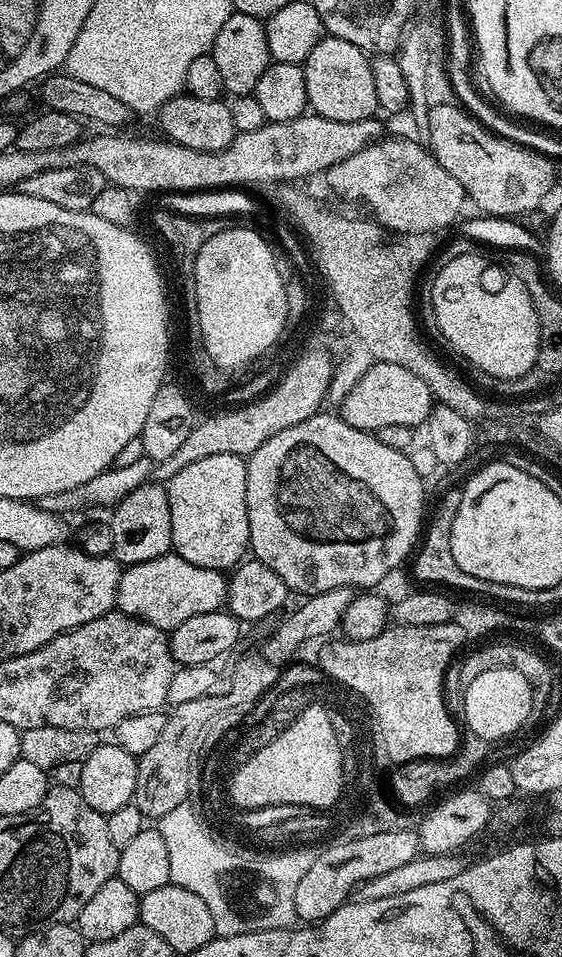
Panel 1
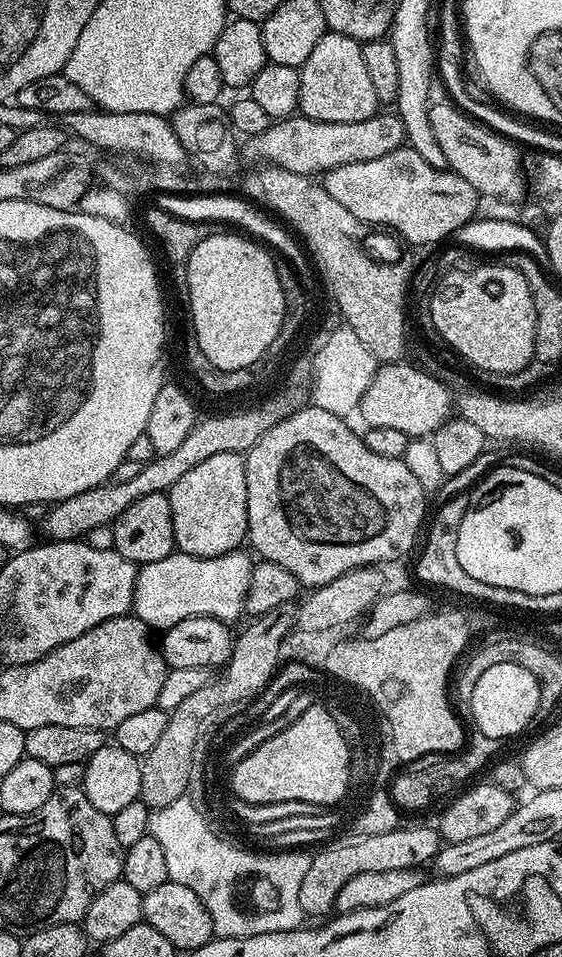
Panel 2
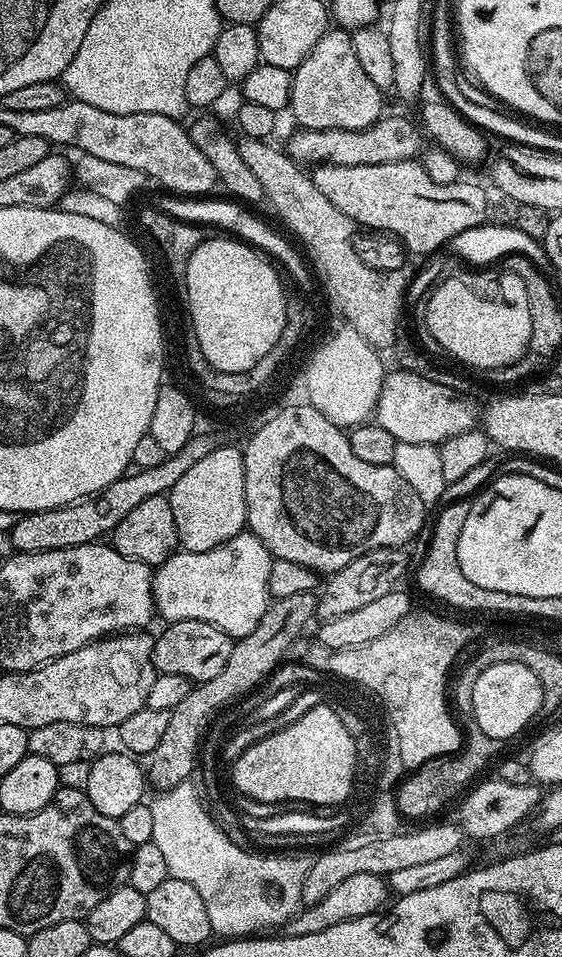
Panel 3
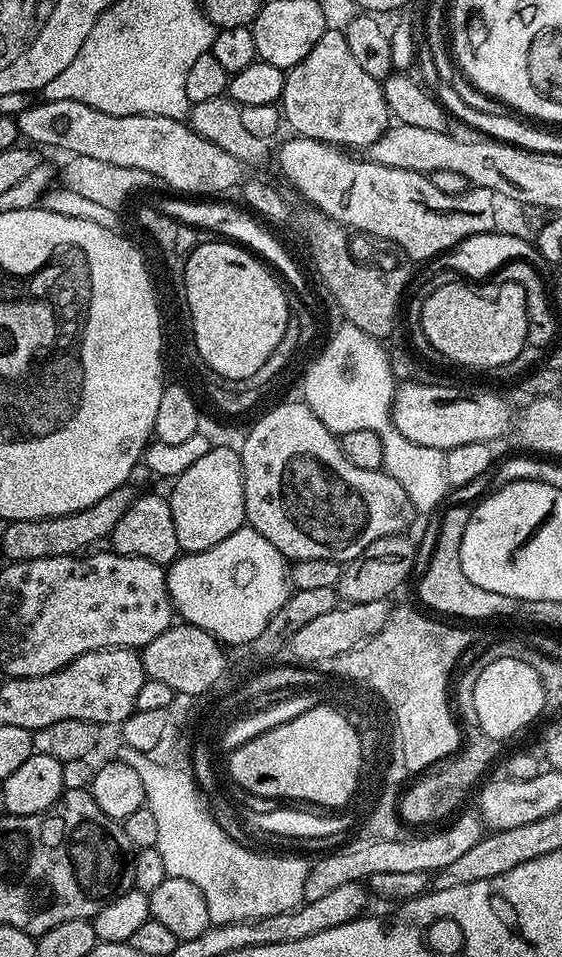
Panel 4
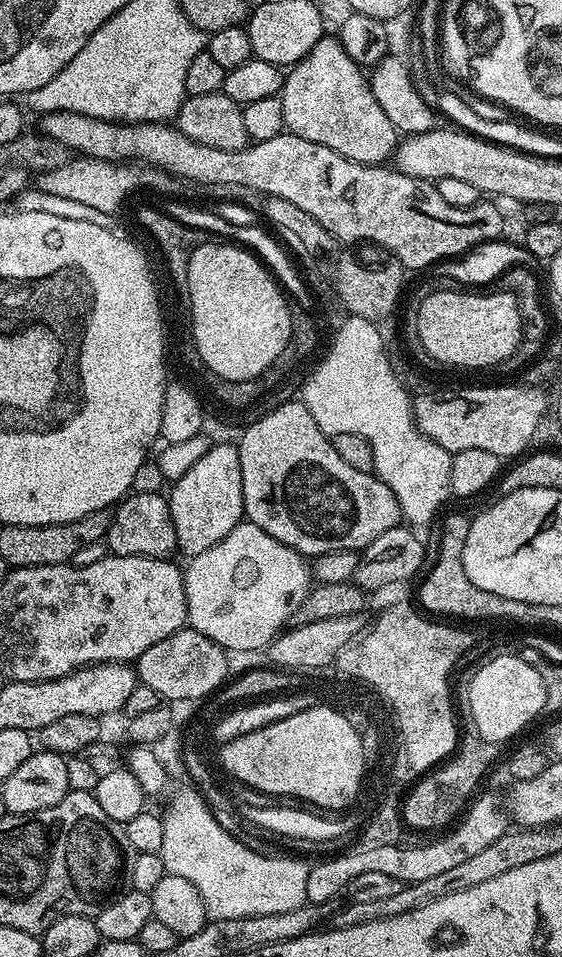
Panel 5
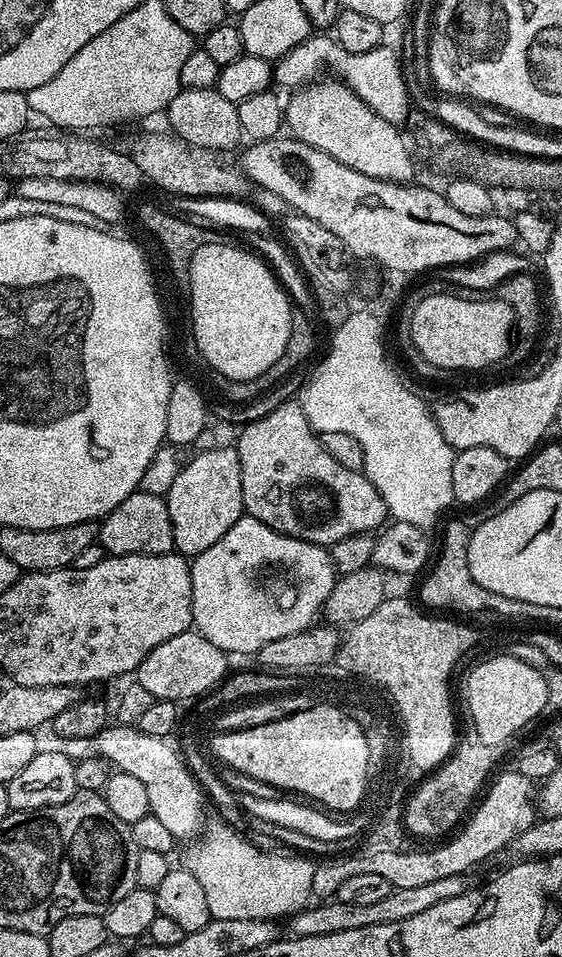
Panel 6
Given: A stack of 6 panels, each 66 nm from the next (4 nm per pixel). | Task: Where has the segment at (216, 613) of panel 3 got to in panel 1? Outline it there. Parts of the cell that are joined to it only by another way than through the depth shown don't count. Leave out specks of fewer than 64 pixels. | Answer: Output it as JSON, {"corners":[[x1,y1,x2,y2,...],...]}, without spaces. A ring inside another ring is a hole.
{"corners":[[169,554,150,562,127,565,121,571,116,608,128,616,136,616,159,628,171,630,182,626,186,618,194,618,194,614,221,611,227,599,228,580,221,569,194,566,194,562,186,562,186,558]]}

